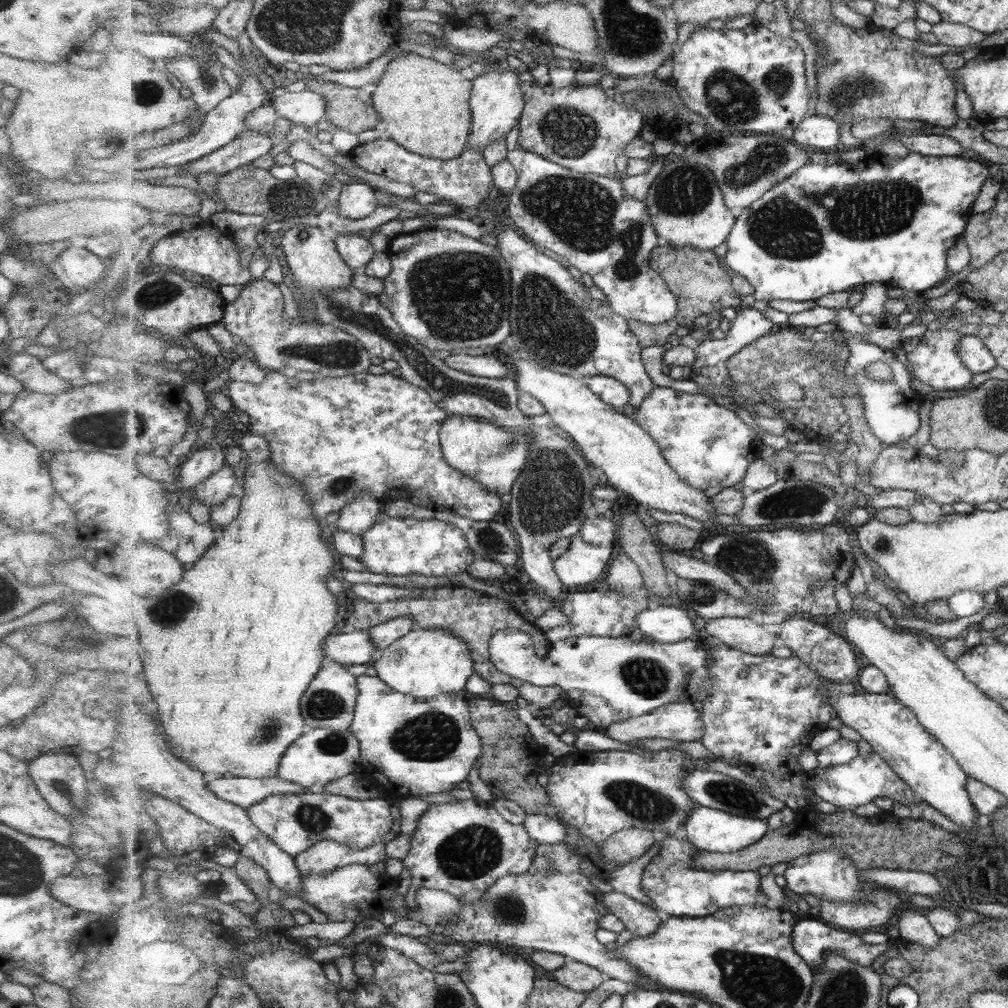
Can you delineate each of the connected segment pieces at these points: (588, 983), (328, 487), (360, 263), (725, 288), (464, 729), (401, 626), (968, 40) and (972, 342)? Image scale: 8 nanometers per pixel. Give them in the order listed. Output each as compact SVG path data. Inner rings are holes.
M569 959L565 966L553 972L554 979L577 992L590 993L599 988L607 979L598 968Z
M271 369L271 372L267 373L267 377L263 379L262 384L232 381L226 394L233 403L235 411L242 411L249 416L249 432L258 434L258 436L267 437L271 446L274 464L278 466L279 469L283 469L285 473L289 473L291 477L295 477L301 481L301 487L307 491L309 501L311 501L311 505L313 505L313 511L315 511L317 518L324 519L324 517L327 516L327 514L331 514L331 512L339 513L341 508L345 508L347 504L351 504L357 496L365 496L365 494L369 494L369 496L373 496L373 498L377 498L377 500L383 500L383 502L385 502L385 500L405 498L413 504L427 507L431 510L438 510L439 507L445 508L455 512L455 514L459 514L459 516L464 516L464 518L475 521L494 521L497 514L501 512L501 508L504 508L503 502L507 499L506 497L495 491L491 491L491 489L487 489L487 487L483 487L483 485L473 479L473 477L469 477L469 475L465 475L465 473L459 471L459 469L451 467L451 464L446 460L446 454L443 453L440 437L443 424L446 424L449 414L431 397L427 389L418 388L415 384L411 384L411 381L405 380L401 373L385 372L377 375L363 372L335 378L315 376L315 379L312 381L307 381L290 378L289 376L283 375L283 372Z
M343 233L334 241L343 259L357 272L362 271L375 258L375 248L371 246L367 233Z
M661 238L660 245L655 248L651 256L651 266L668 282L670 289L678 296L679 312L674 322L642 325L638 320L628 320L630 329L639 337L641 347L663 346L669 342L669 336L677 328L691 328L695 318L701 314L716 314L729 306L740 309L743 305L742 294L735 290L732 283L733 273L725 266L721 257L711 250L701 250L693 247L675 249Z
M359 675L357 684L359 695L355 706L355 720L350 728L361 743L361 766L364 772L380 778L390 788L407 791L411 796L447 792L458 788L469 778L475 762L482 755L483 743L472 723L470 695L465 690L420 700L413 695L395 691L379 675Z
M413 617L395 618L371 628L369 633L377 645L377 652L375 652L372 664L378 660L385 648L417 629L419 629L419 623Z
M945 21L932 25L931 31L936 35L939 44L951 47L971 46L989 38L989 34L970 26Z
M963 334L959 355L965 361L965 365L975 374L989 372L998 365L998 360L991 349L978 336Z

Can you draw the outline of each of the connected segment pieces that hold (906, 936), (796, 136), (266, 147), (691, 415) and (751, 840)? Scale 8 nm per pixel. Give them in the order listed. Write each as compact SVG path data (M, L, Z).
M909 910L902 911L897 916L901 939L927 946L929 949L940 946L942 937L935 931L934 926L931 925L931 921L926 916Z
M812 112L794 129L791 140L814 152L829 152L840 147L840 122Z
M248 129L239 135L237 140L216 150L213 154L207 154L199 160L193 160L181 168L181 174L189 173L194 178L201 172L212 172L213 174L226 175L237 168L247 166L255 162L257 158L265 156L273 148L273 137L271 133L261 133Z
M656 386L639 406L635 420L661 445L666 460L695 488L732 487L747 477L751 464L761 459L765 445L737 412L719 406L704 394L687 394Z
M700 806L695 808L695 811L691 811L683 828L683 836L695 845L696 851L729 853L758 843L769 831L767 820L737 816L723 809Z

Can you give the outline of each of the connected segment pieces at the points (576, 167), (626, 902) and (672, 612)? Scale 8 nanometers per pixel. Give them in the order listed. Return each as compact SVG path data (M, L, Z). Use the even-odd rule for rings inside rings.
M532 80L521 82L521 91L526 106L518 122L518 148L539 153L575 172L619 176L615 160L623 154L625 145L641 135L646 124L642 112L625 106L618 96L607 96L600 85L557 88L550 83L539 86Z
M612 891L605 893L604 902L611 914L617 916L635 938L651 937L657 933L661 924L665 922L658 910L629 898L627 894Z
M655 604L637 616L638 636L663 643L675 644L697 638L697 627L689 612L679 604Z

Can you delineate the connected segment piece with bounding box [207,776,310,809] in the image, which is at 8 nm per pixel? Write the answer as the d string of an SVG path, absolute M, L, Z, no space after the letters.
M222 776L207 782L207 785L217 797L246 809L254 804L259 804L261 800L265 800L271 794L301 794L301 792L310 791L295 781L279 776L266 779Z

